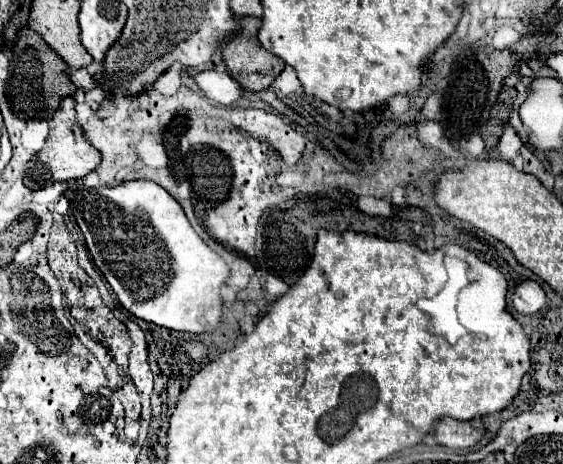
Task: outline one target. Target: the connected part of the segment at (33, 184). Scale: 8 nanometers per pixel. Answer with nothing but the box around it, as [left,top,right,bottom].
[23,96,101,190]

